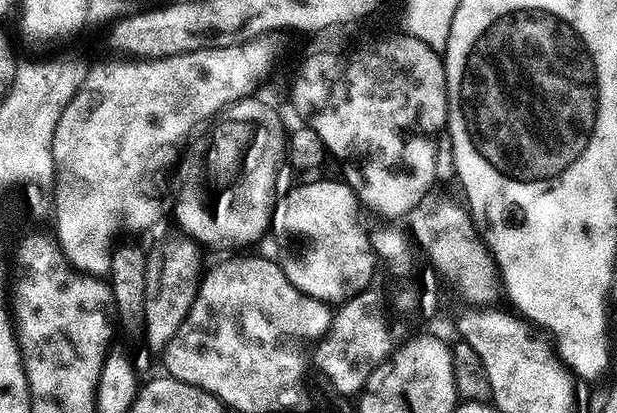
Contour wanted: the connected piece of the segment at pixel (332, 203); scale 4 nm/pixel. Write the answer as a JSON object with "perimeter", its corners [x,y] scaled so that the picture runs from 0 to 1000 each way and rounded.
{"perimeter":[[[499,433],[494,448],[480,448],[460,479],[446,489],[441,508],[441,530],[438,538],[438,564],[447,574],[462,574],[467,584],[488,584],[493,593],[460,593],[454,603],[451,615],[451,630],[454,644],[460,651],[464,676],[470,676],[470,685],[476,685],[476,695],[483,695],[496,714],[502,714],[509,724],[517,729],[530,729],[533,734],[556,734],[566,729],[574,714],[580,714],[593,697],[598,697],[605,688],[603,668],[609,661],[609,642],[613,644],[613,625],[609,620],[609,605],[603,600],[603,581],[598,567],[590,567],[590,554],[583,547],[583,513],[587,513],[587,499],[582,487],[577,484],[577,465],[569,458],[554,433],[545,433],[545,438],[506,438],[512,433]]]}

